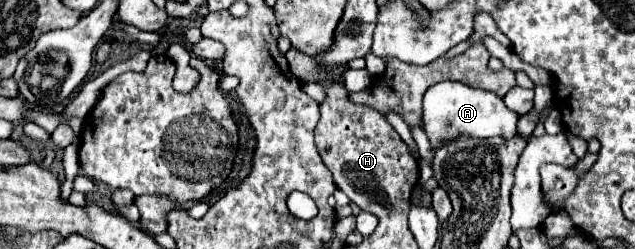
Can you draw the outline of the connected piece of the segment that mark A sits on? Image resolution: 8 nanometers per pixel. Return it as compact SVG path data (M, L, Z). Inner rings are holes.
M443 81L433 87L423 97L423 123L425 133L433 147L441 147L443 143L449 143L457 139L459 135L471 135L471 137L503 137L513 139L517 135L517 119L519 115L509 111L501 97L495 93L475 89L463 83L455 81Z

